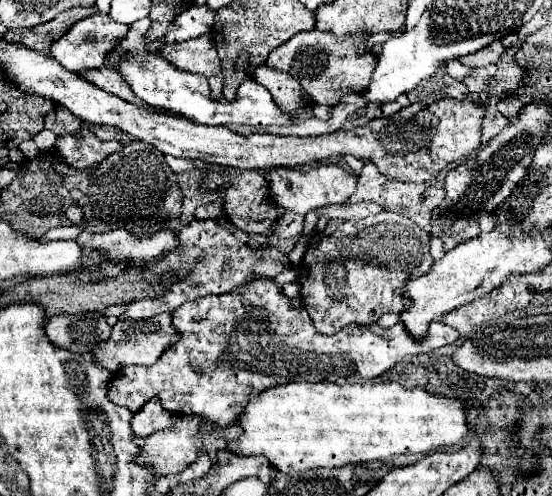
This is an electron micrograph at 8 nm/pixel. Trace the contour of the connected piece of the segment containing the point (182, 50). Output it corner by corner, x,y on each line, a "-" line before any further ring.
196,37
182,43
164,45
158,53
164,59
170,59
174,67
204,75
210,81
210,97
214,101
222,99
222,69
214,41
210,37

